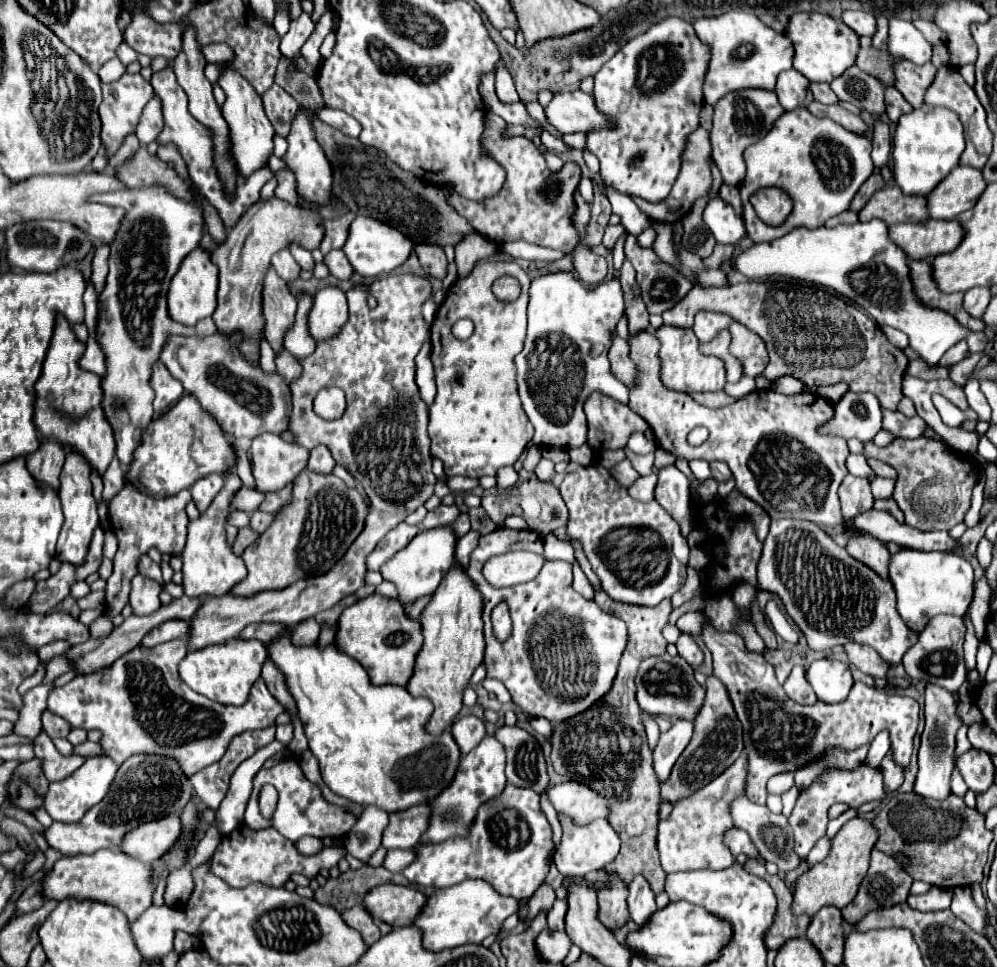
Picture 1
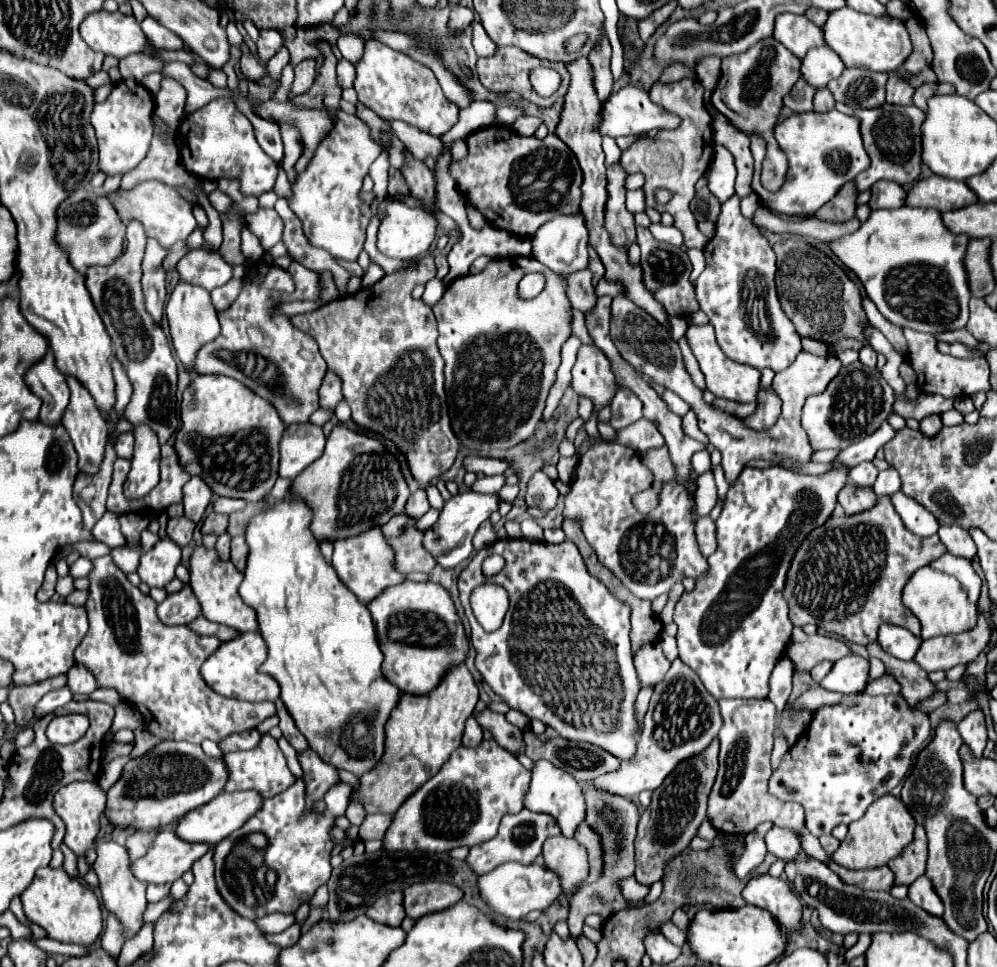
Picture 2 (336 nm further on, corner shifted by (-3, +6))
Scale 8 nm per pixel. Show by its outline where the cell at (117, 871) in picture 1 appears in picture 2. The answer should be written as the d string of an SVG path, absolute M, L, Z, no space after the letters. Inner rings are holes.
M160 830L148 852L130 864L132 874L146 884L164 884L178 880L192 864L210 850L210 844L192 844L174 836L172 830Z

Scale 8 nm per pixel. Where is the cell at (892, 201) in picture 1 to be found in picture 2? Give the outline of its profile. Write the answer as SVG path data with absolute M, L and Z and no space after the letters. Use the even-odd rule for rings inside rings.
M930 176L912 184L906 196L906 206L924 206L938 212L964 208L976 202L974 192L958 180Z

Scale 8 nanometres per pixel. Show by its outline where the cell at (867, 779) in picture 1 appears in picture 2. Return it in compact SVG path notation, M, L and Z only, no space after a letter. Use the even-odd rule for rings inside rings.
M852 694L846 696L840 704L824 706L814 714L810 728L800 736L798 744L794 744L784 756L780 768L770 778L770 794L784 802L798 802L806 810L808 830L820 838L830 834L838 824L850 824L860 820L866 808L878 800L880 796L892 792L906 776L912 754L924 748L932 736L930 720L926 714L916 714L908 708L900 694L888 696L868 696L868 694Z

